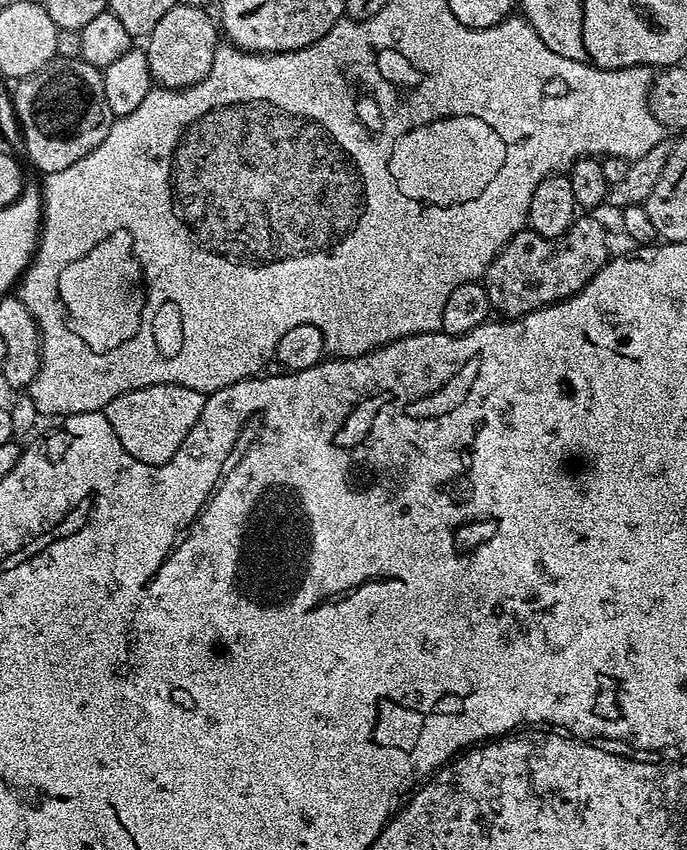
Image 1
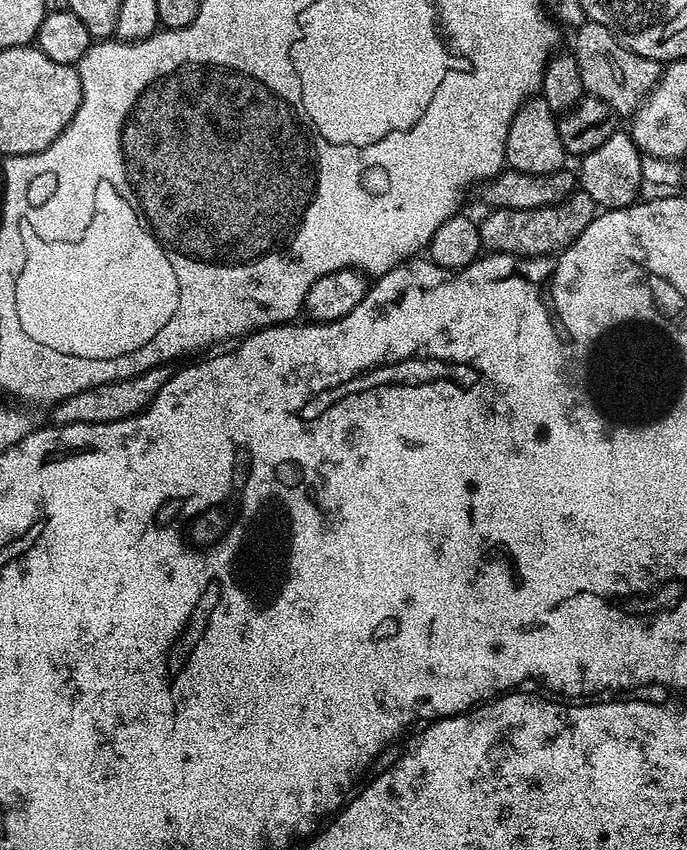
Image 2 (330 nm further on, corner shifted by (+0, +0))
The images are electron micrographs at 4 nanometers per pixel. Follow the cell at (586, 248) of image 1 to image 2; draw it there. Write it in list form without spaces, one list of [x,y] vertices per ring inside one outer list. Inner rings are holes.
[[[583,190],[571,192],[561,204],[542,206],[534,210],[510,210],[494,208],[487,213],[485,220],[479,221],[480,246],[492,254],[501,256],[555,256],[569,248],[590,226],[590,222],[598,214],[598,205],[590,194]]]

